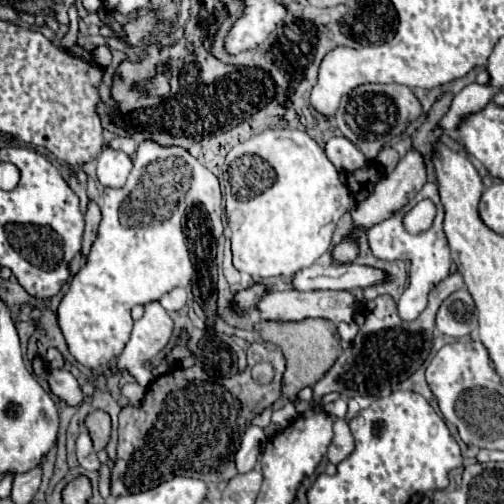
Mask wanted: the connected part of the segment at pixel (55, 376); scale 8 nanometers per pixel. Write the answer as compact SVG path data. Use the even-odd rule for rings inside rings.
M49 369L45 379L47 379L53 395L63 399L67 405L77 407L77 405L83 403L85 395L83 395L77 379L69 371L65 371L65 369Z

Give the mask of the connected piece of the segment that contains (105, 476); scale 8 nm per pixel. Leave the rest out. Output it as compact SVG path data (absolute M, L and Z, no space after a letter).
M105 463L105 465L99 469L99 493L101 493L103 499L109 497L109 473L111 473L111 469L109 469L109 465Z

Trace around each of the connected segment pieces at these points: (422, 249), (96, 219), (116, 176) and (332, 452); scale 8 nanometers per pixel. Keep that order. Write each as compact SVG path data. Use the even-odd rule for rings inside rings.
M425 183L423 189L413 197L413 201L409 201L409 205L405 205L403 209L405 213L393 213L393 217L385 219L383 223L377 223L377 225L371 225L369 229L363 229L365 235L367 235L367 241L369 241L369 247L371 247L371 253L379 259L379 253L397 253L403 255L403 259L409 259L411 261L411 285L409 289L401 295L399 299L399 315L401 319L405 321L413 321L425 307L427 307L427 293L439 283L443 281L447 275L449 275L449 269L451 269L451 253L449 253L449 243L447 243L447 237L445 237L445 231L443 231L443 205L441 205L441 199L439 199L439 193L437 193L437 183ZM421 199L431 199L435 205L437 205L437 217L431 225L429 231L421 233L421 235L409 235L405 229L403 229L403 215Z
M89 203L89 209L85 213L85 233L83 233L83 253L89 253L93 241L97 239L97 229L101 223L101 211L95 203Z
M103 149L97 159L97 179L103 187L123 187L131 171L131 159L117 149Z
M335 419L333 431L335 431L335 437L329 445L327 457L333 465L339 465L345 457L349 457L349 453L353 453L355 443L353 443L353 435L351 435L351 429L345 419Z

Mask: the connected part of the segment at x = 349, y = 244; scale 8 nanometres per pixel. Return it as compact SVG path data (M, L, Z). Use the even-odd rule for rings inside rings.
M343 241L335 247L335 259L341 261L341 263L347 263L347 261L353 261L355 255L357 255L357 245L353 241Z

